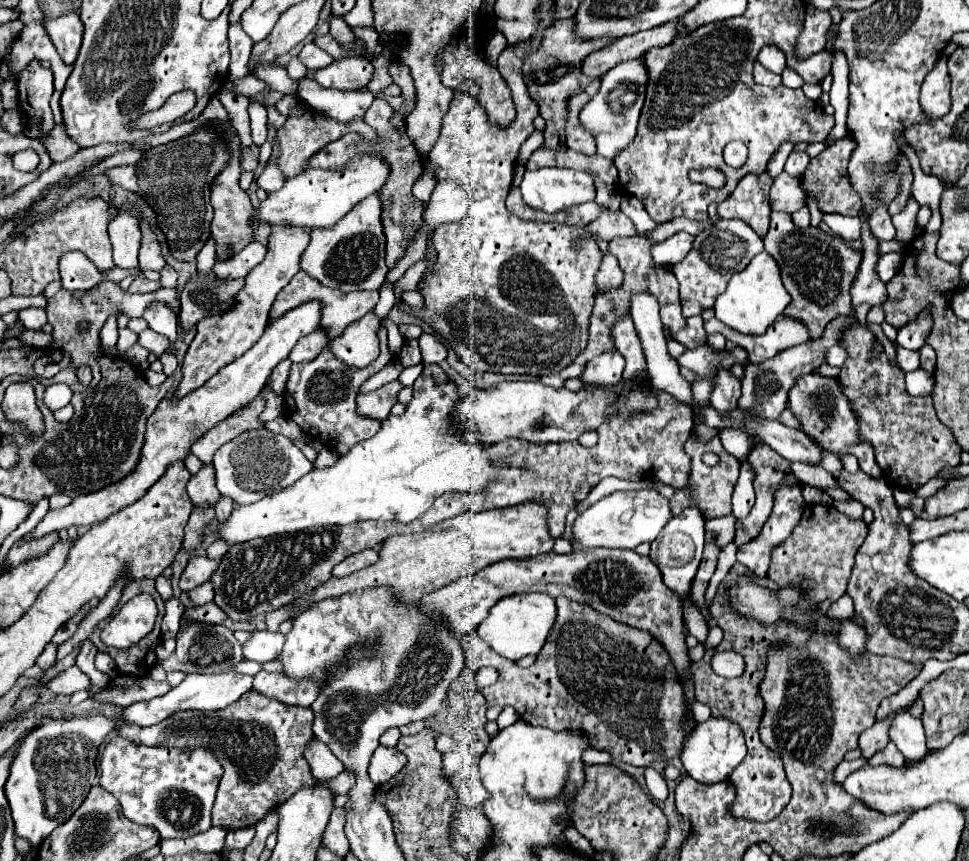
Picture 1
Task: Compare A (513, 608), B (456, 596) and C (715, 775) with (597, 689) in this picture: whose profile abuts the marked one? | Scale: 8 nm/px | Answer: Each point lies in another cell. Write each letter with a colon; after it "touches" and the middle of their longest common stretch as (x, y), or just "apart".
A: touches (492, 648)
B: touches (632, 627)
C: touches (687, 739)

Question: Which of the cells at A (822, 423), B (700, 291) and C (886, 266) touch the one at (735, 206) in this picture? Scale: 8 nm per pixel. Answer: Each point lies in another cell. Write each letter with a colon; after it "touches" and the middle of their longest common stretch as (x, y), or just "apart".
A: apart
B: touches (746, 223)
C: apart

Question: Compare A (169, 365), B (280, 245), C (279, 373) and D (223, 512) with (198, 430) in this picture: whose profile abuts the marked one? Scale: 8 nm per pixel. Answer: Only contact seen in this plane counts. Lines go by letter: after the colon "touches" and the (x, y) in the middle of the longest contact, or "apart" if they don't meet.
A: apart
B: touches (220, 368)
C: touches (274, 368)
D: apart

